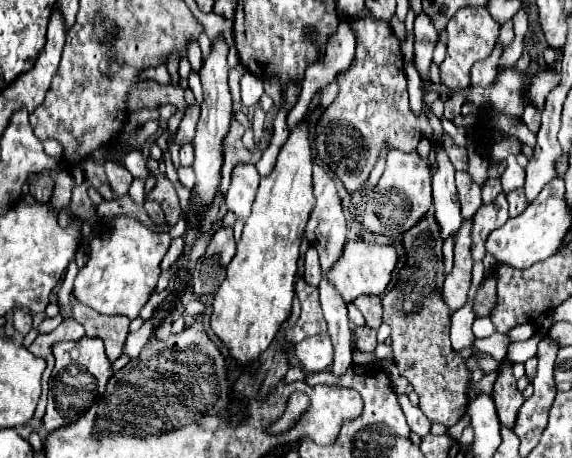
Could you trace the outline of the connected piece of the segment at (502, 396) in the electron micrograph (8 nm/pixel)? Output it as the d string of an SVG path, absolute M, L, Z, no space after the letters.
M501 363L499 365L499 377L493 387L493 401L497 407L497 415L503 427L513 429L513 423L517 421L517 411L521 409L521 403L525 397L515 385L515 377L511 373L511 363Z

